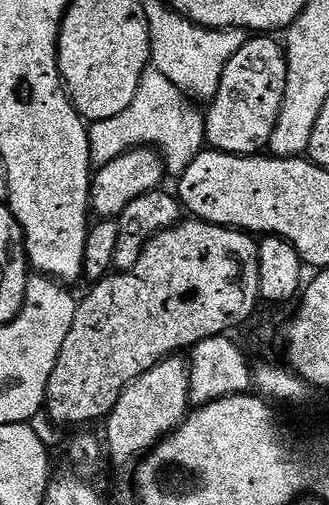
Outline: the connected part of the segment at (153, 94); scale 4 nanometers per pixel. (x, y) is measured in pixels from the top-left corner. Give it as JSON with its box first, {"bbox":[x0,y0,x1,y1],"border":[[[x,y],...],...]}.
{"bbox":[87,68,207,176],"border":[[[148,68],[137,84],[137,96],[133,96],[129,108],[117,112],[117,116],[109,116],[109,120],[90,123],[87,135],[92,167],[109,164],[109,160],[117,160],[117,156],[130,150],[150,148],[157,150],[163,158],[166,173],[178,176],[204,150],[207,120],[204,111],[185,97],[177,84],[165,80],[161,72]]]}

